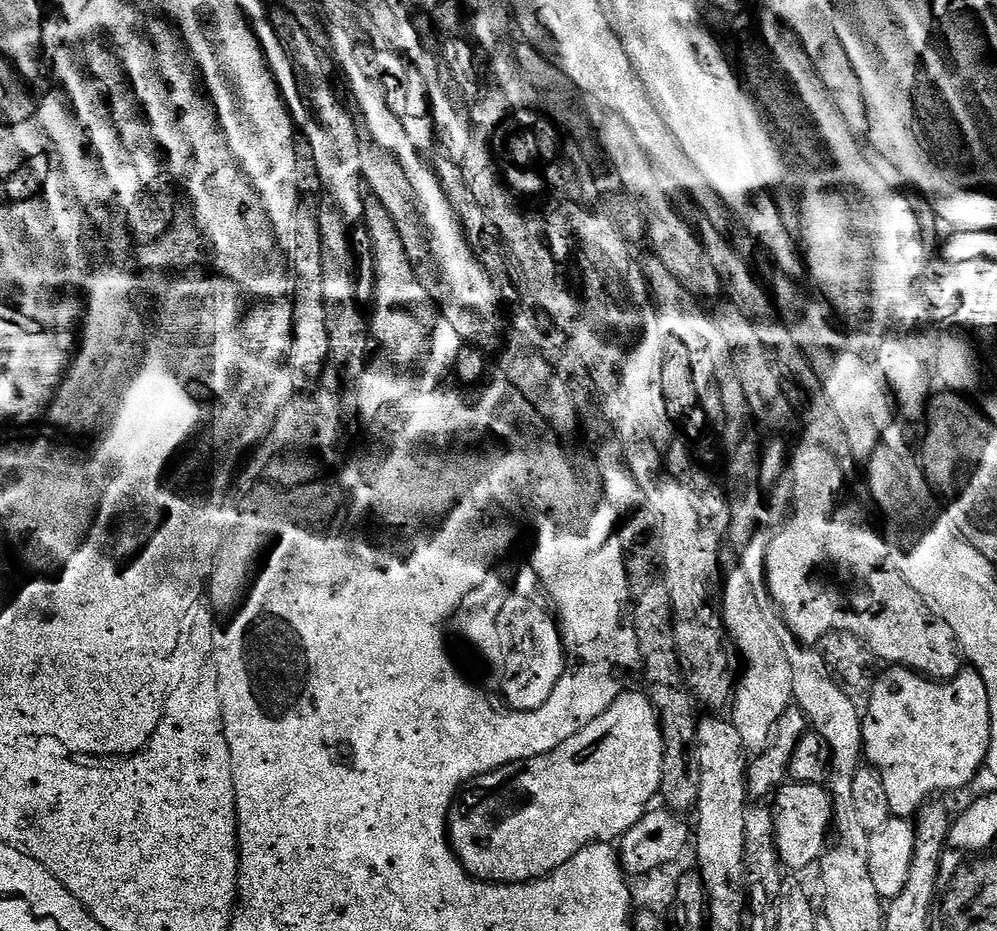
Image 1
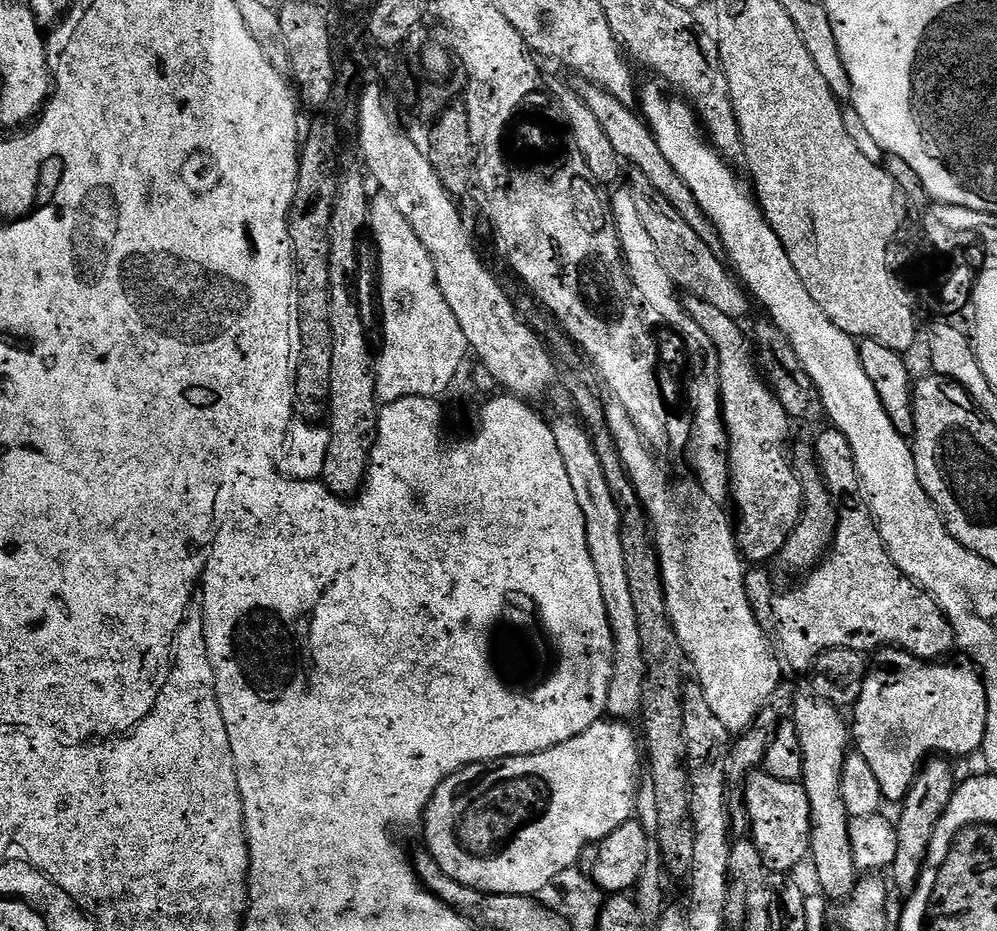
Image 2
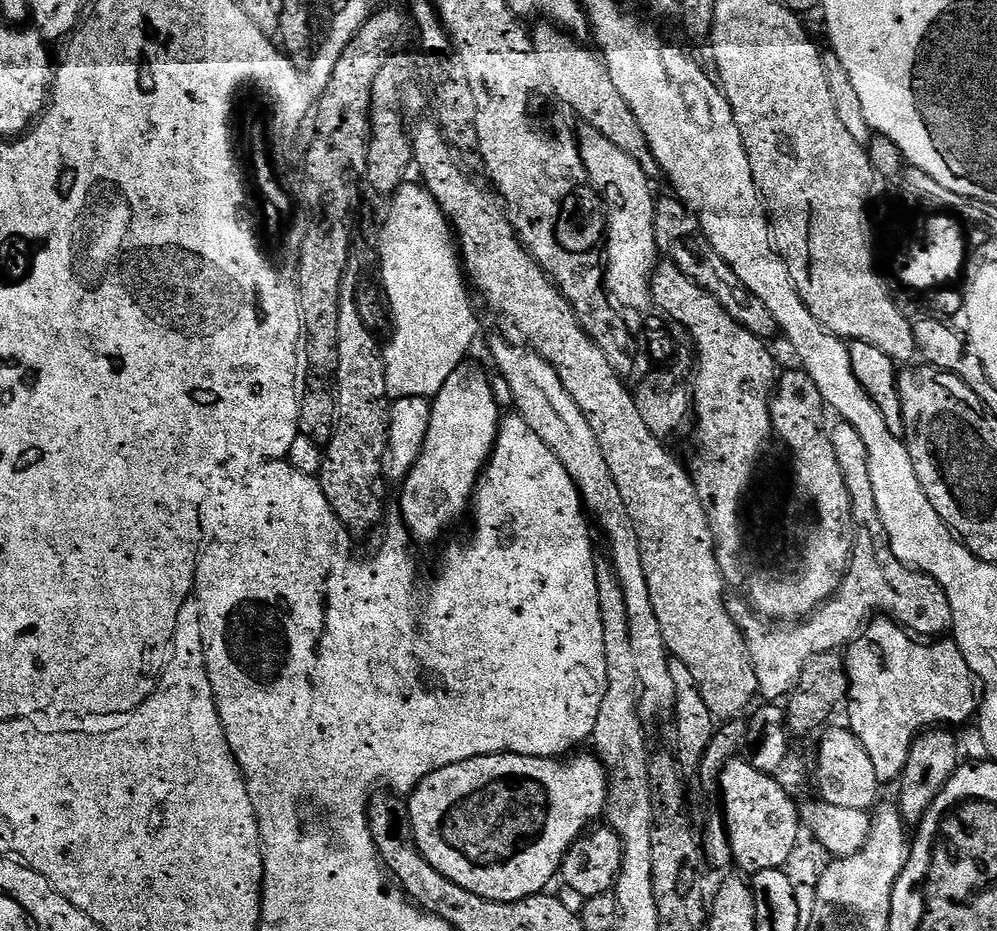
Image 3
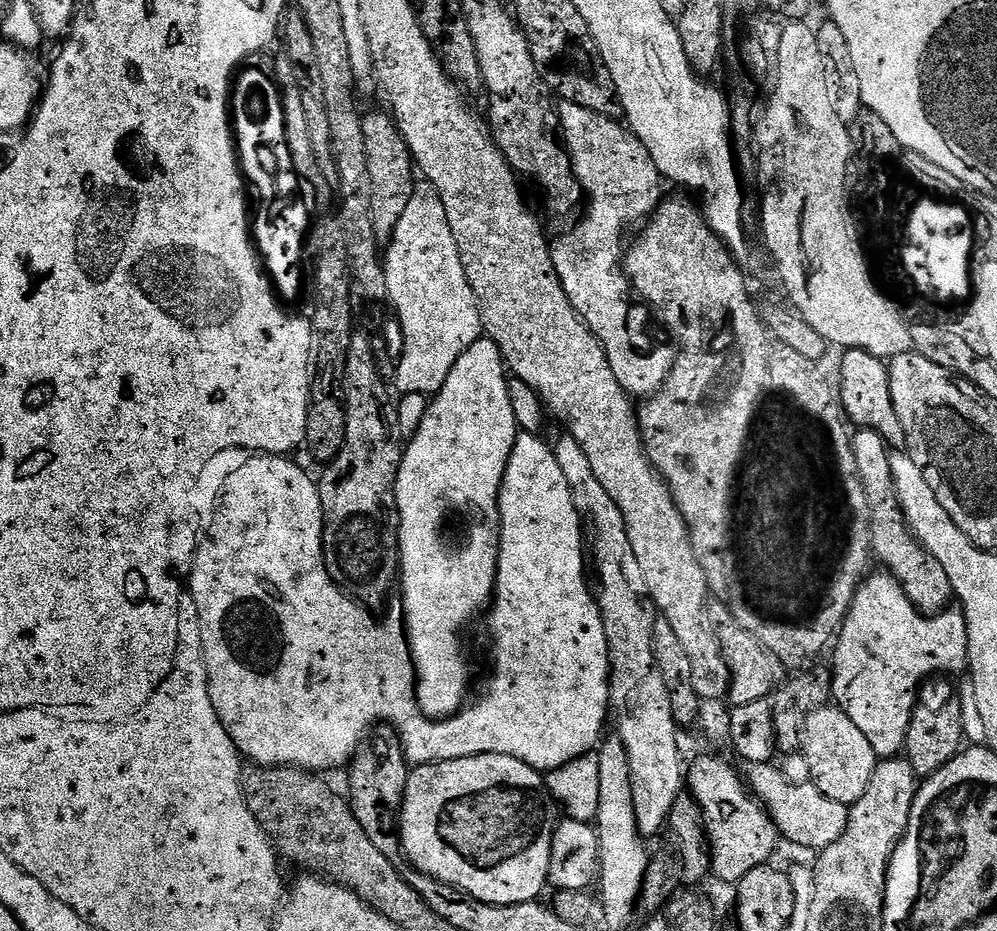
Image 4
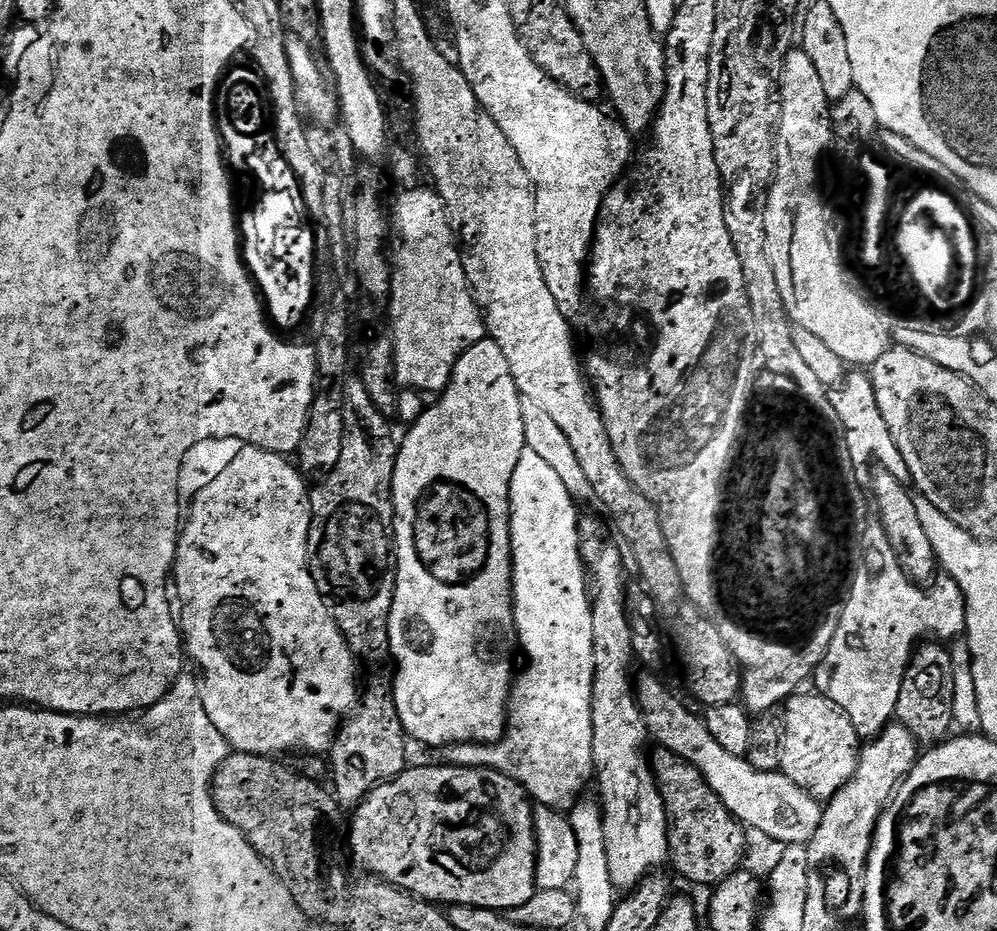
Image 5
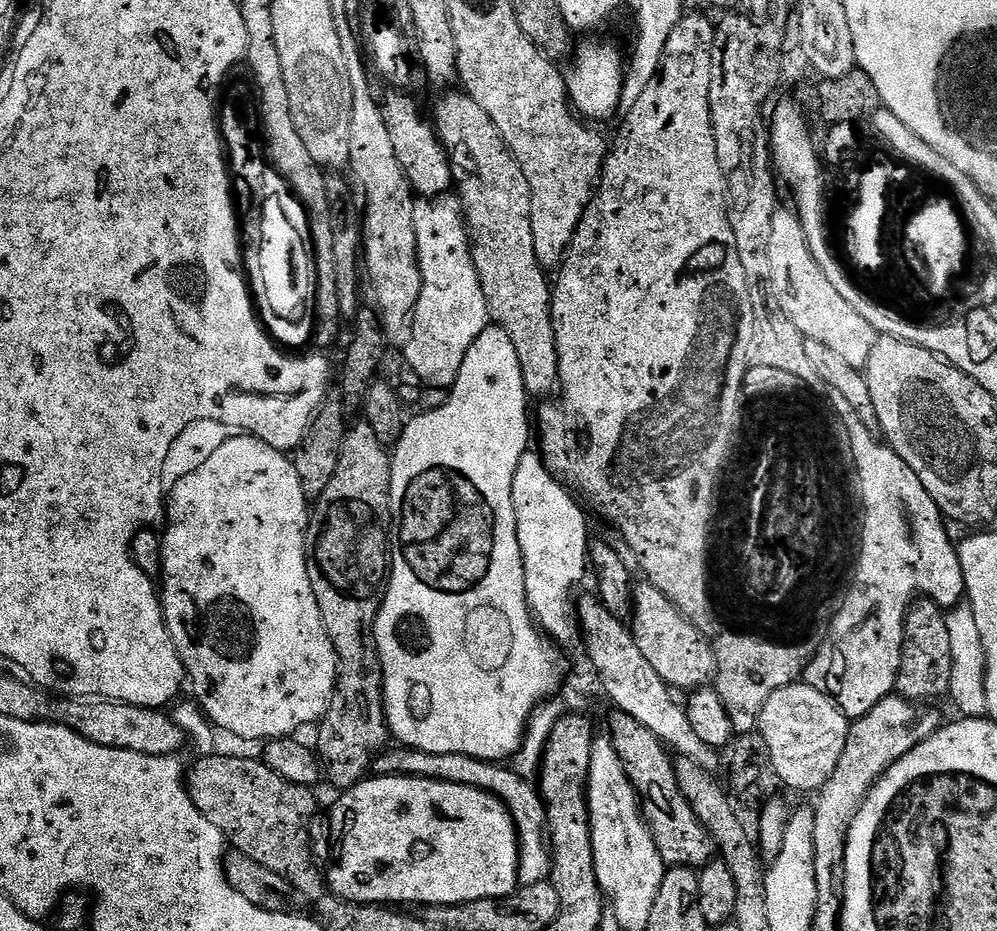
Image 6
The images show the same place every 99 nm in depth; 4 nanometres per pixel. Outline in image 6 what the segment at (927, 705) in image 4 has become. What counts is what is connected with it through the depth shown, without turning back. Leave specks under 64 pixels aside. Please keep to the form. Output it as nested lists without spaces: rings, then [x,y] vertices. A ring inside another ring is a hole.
[[[913,599],[908,605],[904,619],[904,641],[900,655],[900,676],[896,679],[895,691],[908,700],[936,702],[939,696],[949,695],[952,659],[950,658],[950,634],[944,621],[945,609],[940,609],[932,600]]]

